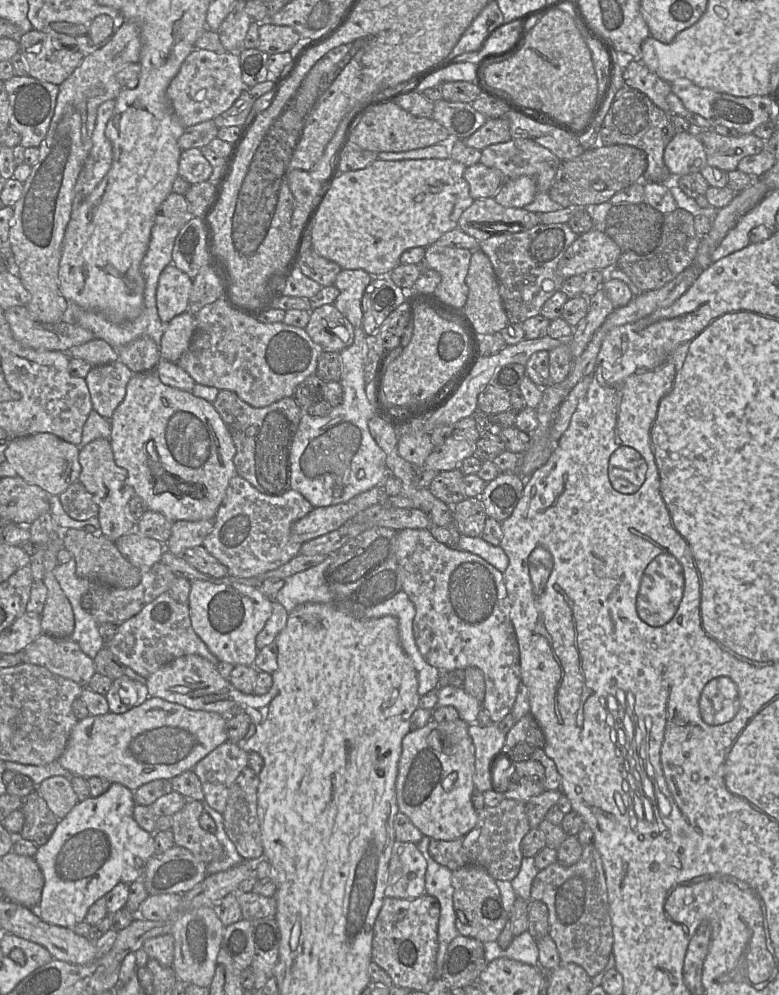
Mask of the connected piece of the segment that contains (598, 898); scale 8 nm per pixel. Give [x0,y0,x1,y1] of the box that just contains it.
[530,842,614,978]

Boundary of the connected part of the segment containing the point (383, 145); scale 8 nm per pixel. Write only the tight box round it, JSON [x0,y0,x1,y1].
[350,103,450,153]

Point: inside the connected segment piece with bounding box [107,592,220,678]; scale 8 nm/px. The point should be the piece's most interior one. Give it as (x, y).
(161, 632)

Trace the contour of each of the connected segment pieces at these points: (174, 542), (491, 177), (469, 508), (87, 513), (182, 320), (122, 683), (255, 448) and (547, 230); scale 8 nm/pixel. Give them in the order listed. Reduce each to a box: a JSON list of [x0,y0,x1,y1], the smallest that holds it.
[[165,520,214,556],[464,162,504,200],[452,497,488,537],[59,481,98,521],[160,311,196,362],[105,676,149,714],[212,390,304,496],[480,223,577,323]]

